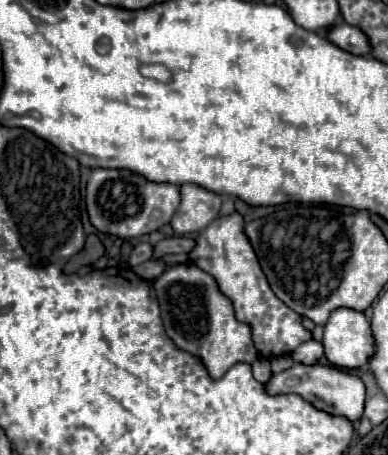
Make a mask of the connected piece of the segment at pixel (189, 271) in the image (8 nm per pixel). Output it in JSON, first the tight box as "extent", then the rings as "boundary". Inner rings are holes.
{"extent":[154,264,258,378],"boundary":[[[178,264],[164,272],[154,286],[168,336],[178,348],[198,354],[212,378],[220,378],[236,362],[250,364],[256,360],[258,350],[254,348],[250,326],[236,320],[232,300],[220,294],[216,280],[208,272],[200,270],[196,264]],[[186,326],[200,326],[200,336],[188,334]]]}

